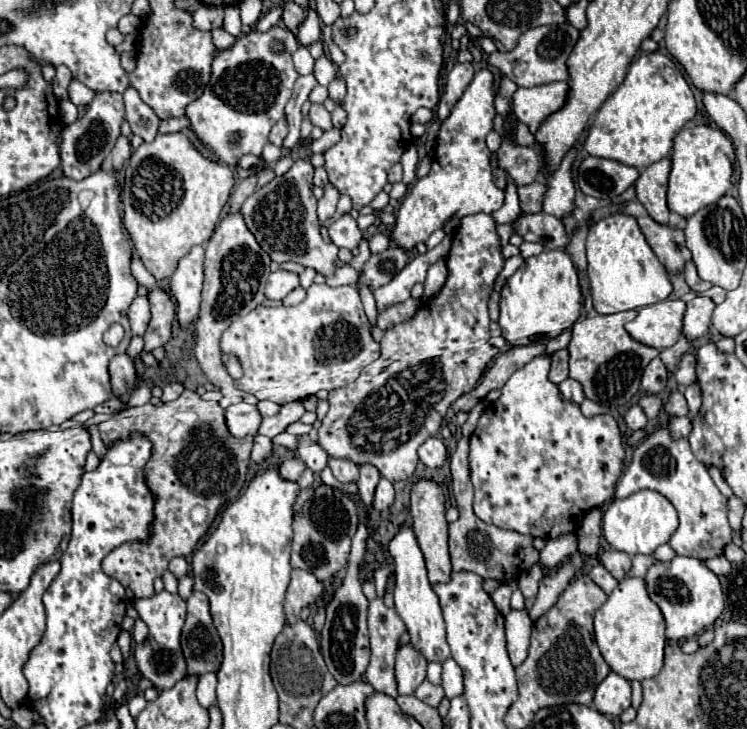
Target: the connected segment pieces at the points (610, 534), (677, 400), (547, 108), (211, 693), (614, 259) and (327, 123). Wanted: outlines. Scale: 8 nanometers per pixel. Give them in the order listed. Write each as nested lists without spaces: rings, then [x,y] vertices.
[[[641,489],[625,499],[615,499],[603,513],[603,521],[601,521],[607,543],[613,549],[625,551],[629,555],[635,555],[635,553],[651,555],[659,547],[659,543],[669,541],[669,537],[677,529],[677,525],[679,525],[677,513],[675,513],[675,507],[671,505],[671,501],[651,489]]]
[[[671,393],[669,401],[665,403],[665,411],[667,411],[669,415],[679,415],[679,417],[683,417],[683,415],[689,415],[687,399],[685,399],[681,393]]]
[[[565,81],[539,85],[539,87],[519,87],[513,95],[513,115],[525,123],[531,133],[537,131],[541,121],[563,107],[567,99],[569,85]]]
[[[205,673],[205,675],[201,675],[201,679],[199,679],[197,699],[199,699],[199,703],[201,703],[205,709],[209,709],[211,705],[217,703],[217,701],[215,701],[215,683],[217,683],[215,673]]]
[[[623,213],[609,215],[589,229],[587,275],[591,283],[593,307],[603,315],[659,303],[673,291],[667,269],[659,263],[659,259],[647,245],[637,221]]]
[[[311,105],[309,109],[309,119],[313,125],[321,127],[323,131],[329,131],[333,125],[331,125],[331,115],[329,111],[323,107],[323,105]]]

